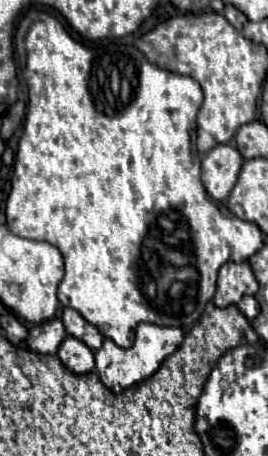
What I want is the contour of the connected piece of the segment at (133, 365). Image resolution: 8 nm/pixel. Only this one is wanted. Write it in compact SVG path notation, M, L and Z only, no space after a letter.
M140 323L136 327L136 339L134 345L128 349L118 347L112 339L106 339L104 345L94 353L96 359L96 373L100 375L102 383L112 389L126 389L134 383L140 383L144 379L148 379L152 373L156 373L156 369L162 365L162 361L172 355L180 343L184 341L184 333L180 327L162 327L162 325L154 325L154 323Z

